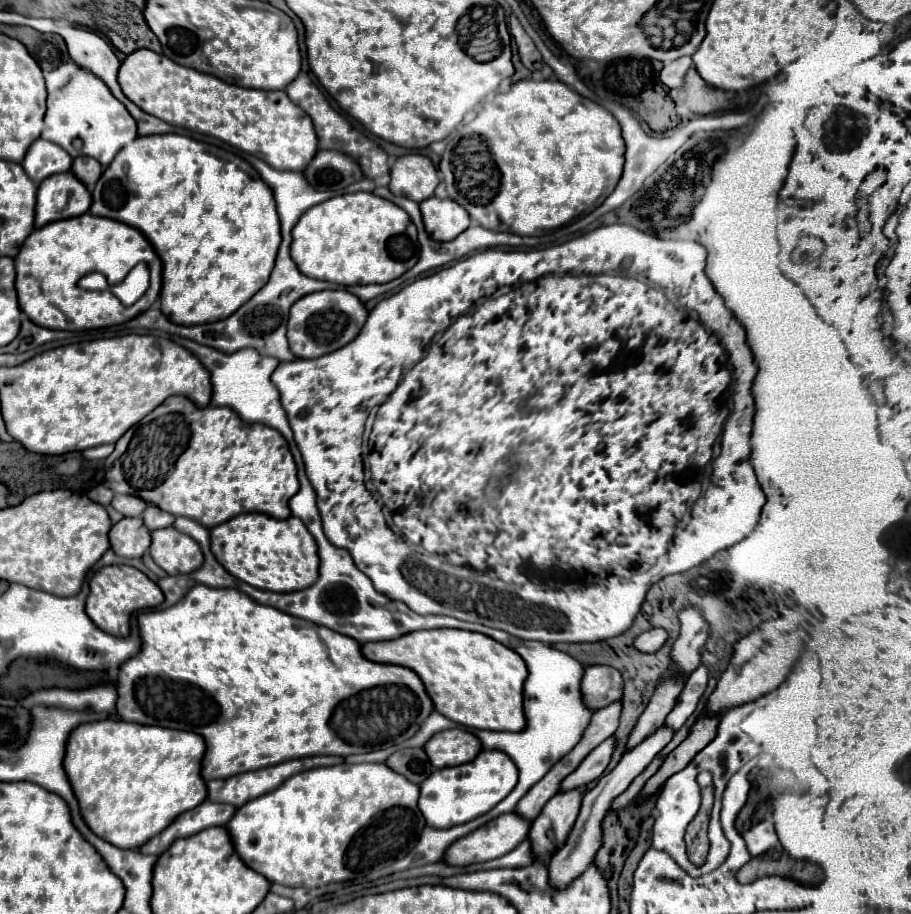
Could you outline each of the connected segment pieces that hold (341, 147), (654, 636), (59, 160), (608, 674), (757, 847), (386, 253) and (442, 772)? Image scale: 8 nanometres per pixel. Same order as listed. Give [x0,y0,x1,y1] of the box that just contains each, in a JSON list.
[[286,73,390,179],[634,627,666,653],[22,139,72,185],[580,665,622,711],[744,819,778,857],[290,193,418,285],[418,749,518,829]]

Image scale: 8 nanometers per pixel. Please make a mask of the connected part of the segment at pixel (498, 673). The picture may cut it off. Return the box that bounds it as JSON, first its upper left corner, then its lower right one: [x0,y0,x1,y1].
[360,629,528,731]

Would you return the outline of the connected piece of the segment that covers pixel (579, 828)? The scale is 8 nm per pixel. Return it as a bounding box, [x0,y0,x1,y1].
[548,727,674,889]

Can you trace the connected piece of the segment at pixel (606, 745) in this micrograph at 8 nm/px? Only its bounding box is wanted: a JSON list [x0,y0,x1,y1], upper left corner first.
[560,739,614,791]

